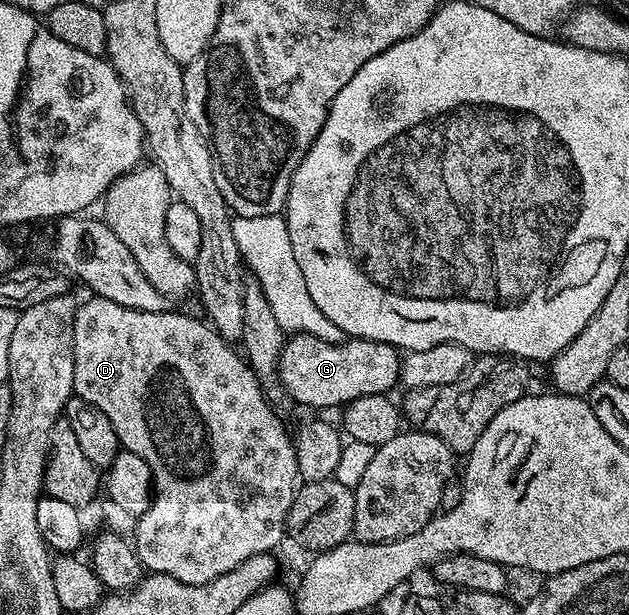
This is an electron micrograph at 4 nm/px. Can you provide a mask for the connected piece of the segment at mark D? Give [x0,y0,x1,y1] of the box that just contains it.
[74,295,300,585]

